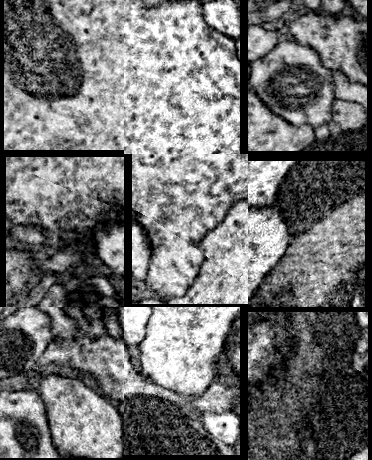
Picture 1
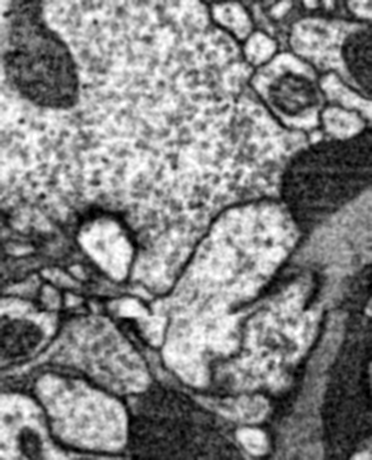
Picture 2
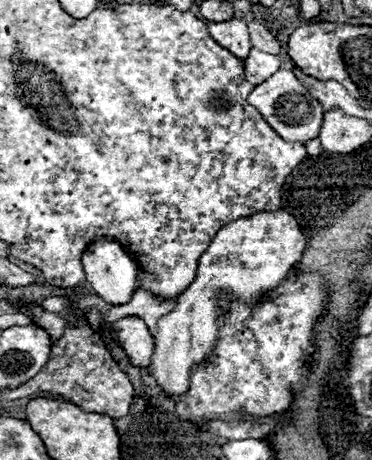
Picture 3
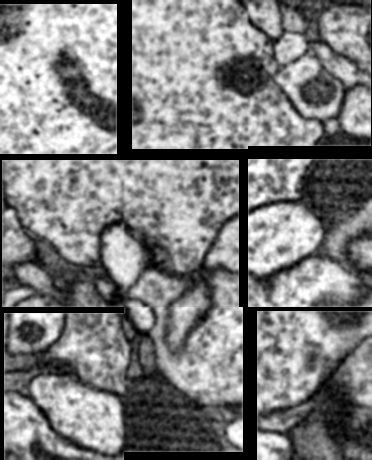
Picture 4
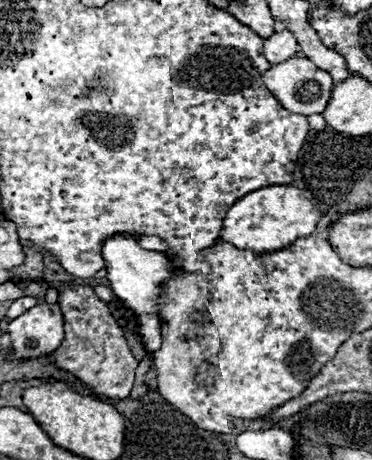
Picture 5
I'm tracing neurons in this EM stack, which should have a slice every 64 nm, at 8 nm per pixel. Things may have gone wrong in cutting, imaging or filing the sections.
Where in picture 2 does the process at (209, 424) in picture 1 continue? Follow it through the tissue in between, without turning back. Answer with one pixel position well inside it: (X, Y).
(259, 443)

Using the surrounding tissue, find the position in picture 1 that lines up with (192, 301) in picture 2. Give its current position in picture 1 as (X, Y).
(212, 299)

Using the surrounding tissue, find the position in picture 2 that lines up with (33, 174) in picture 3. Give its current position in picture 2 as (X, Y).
(27, 148)

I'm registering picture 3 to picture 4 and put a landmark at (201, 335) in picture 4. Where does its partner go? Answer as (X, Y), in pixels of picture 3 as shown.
(201, 363)

